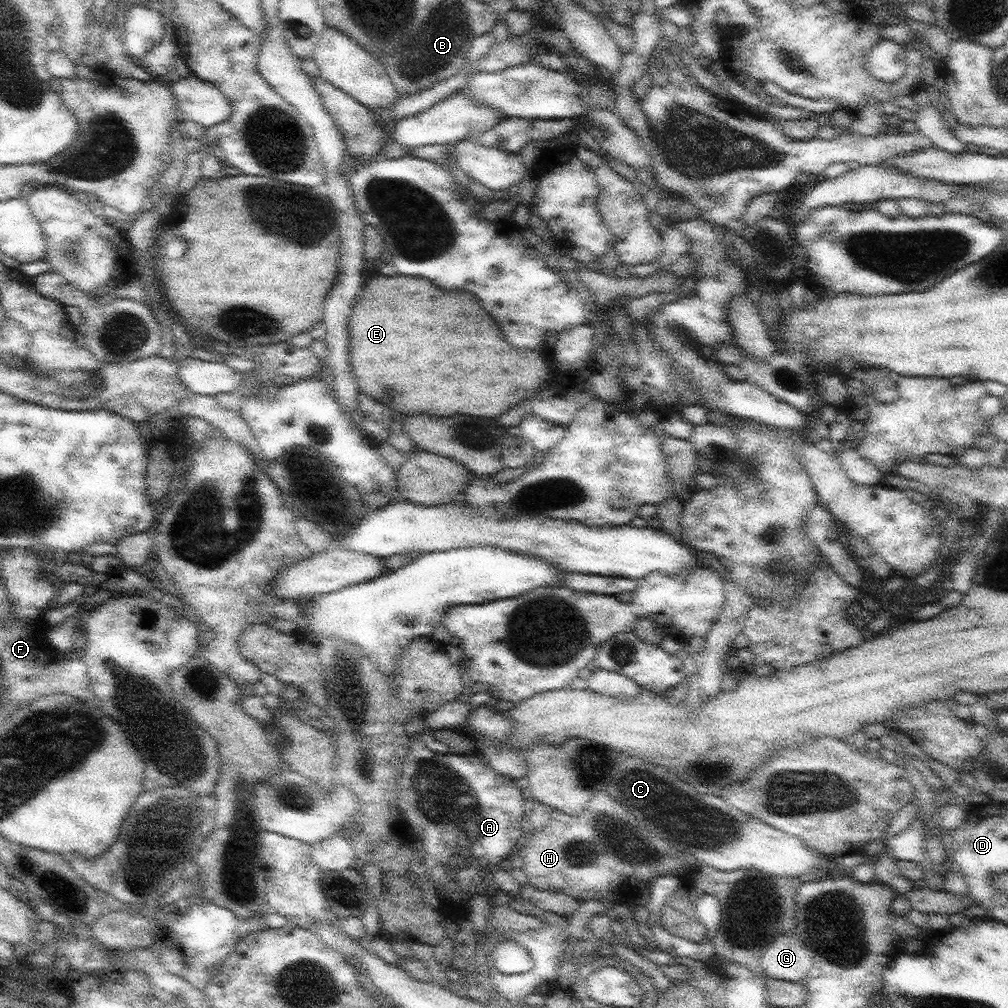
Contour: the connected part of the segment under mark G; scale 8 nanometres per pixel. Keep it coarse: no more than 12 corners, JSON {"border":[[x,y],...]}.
{"border":[[796,934],[766,947],[761,963],[770,978],[800,981],[812,950]]}

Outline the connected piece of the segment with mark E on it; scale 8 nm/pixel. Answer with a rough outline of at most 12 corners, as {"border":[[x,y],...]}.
{"border":[[374,276],[359,390],[402,416],[496,418],[545,387],[468,292]]}

